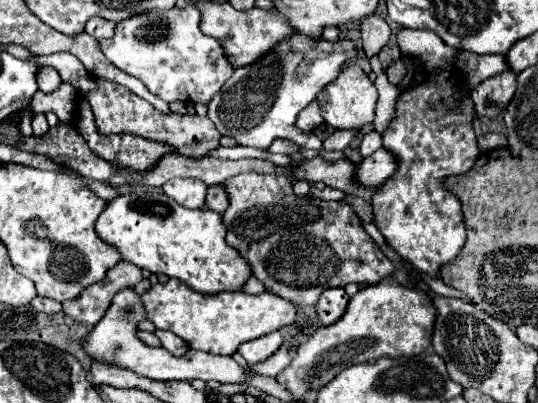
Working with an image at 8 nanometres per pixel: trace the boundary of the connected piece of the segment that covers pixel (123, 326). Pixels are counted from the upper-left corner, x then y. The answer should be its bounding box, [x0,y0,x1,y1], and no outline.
[82,287,244,383]

